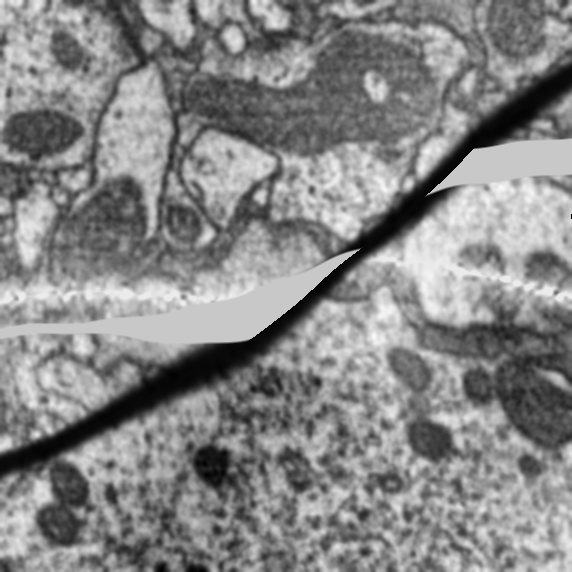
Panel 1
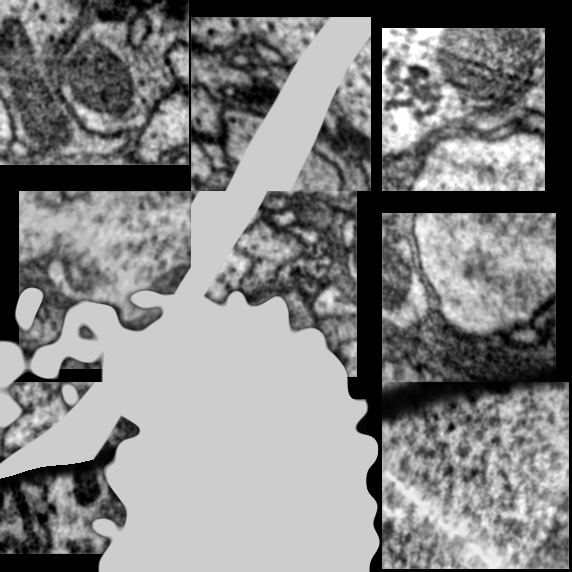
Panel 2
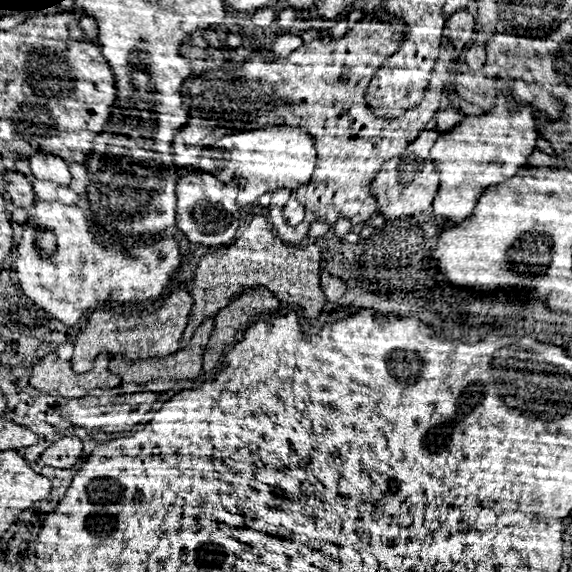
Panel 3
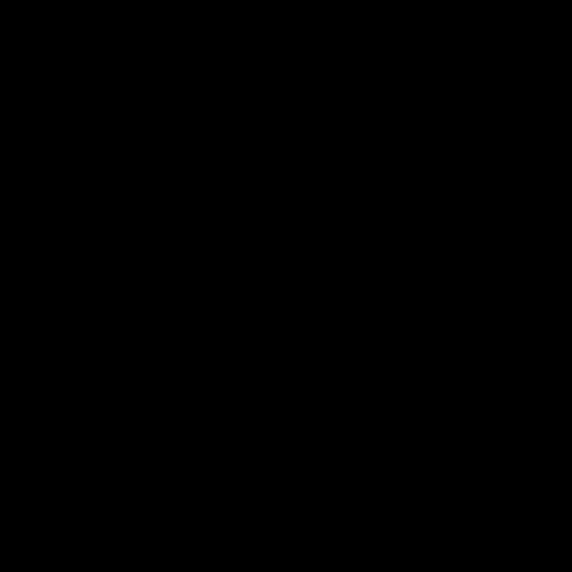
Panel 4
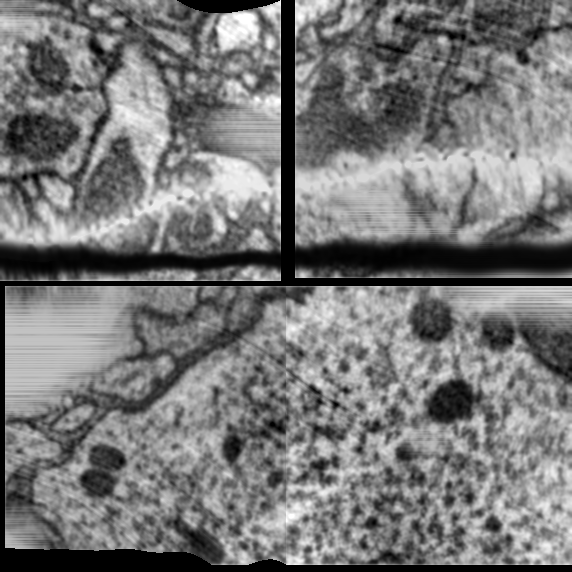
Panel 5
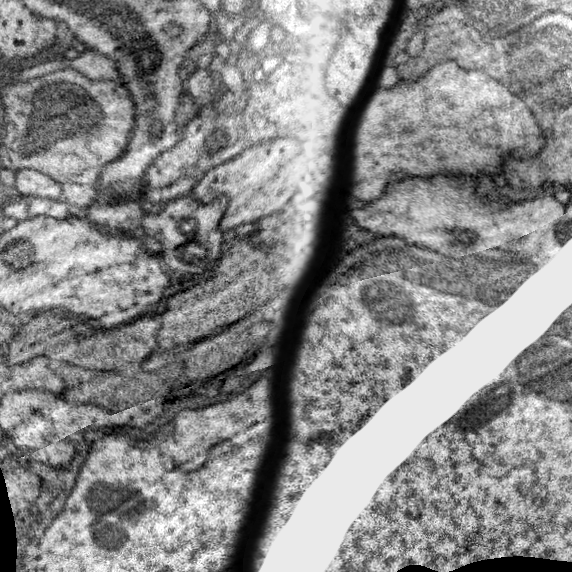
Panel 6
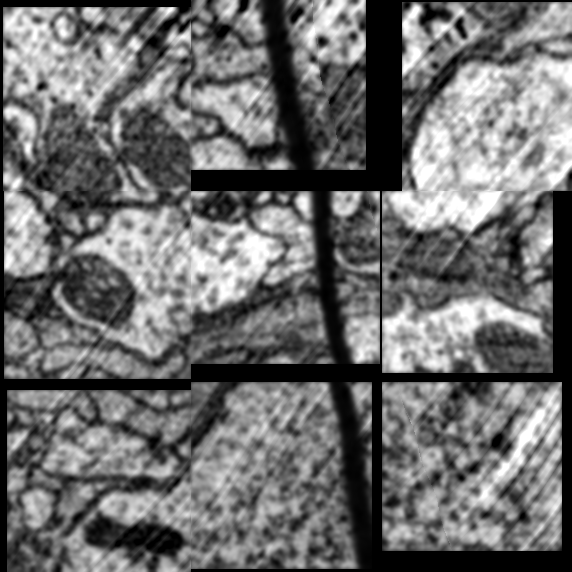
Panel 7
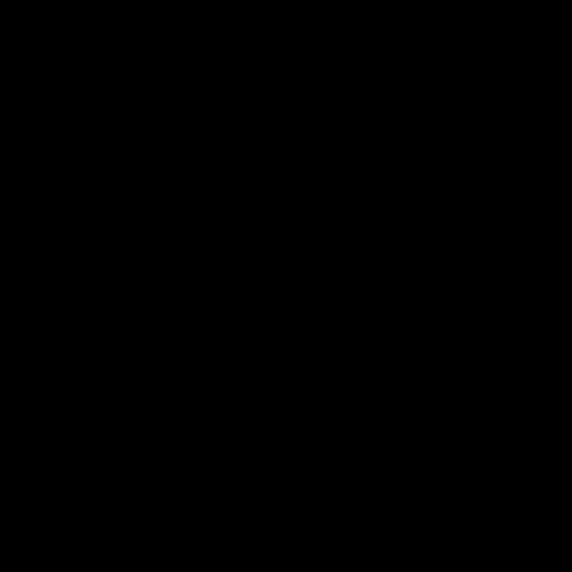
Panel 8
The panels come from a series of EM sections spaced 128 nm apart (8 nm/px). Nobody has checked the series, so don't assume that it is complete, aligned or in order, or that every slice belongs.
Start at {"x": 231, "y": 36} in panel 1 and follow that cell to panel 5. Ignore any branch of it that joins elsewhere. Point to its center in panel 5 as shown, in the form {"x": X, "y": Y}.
{"x": 253, "y": 81}

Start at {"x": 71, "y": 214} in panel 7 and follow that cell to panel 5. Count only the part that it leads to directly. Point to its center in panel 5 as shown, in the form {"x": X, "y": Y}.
{"x": 11, "y": 209}

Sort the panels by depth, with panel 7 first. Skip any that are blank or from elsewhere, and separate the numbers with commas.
7, 2, 6, 3, 5, 1

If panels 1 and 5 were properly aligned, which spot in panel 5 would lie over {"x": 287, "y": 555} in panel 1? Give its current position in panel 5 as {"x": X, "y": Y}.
{"x": 286, "y": 535}

